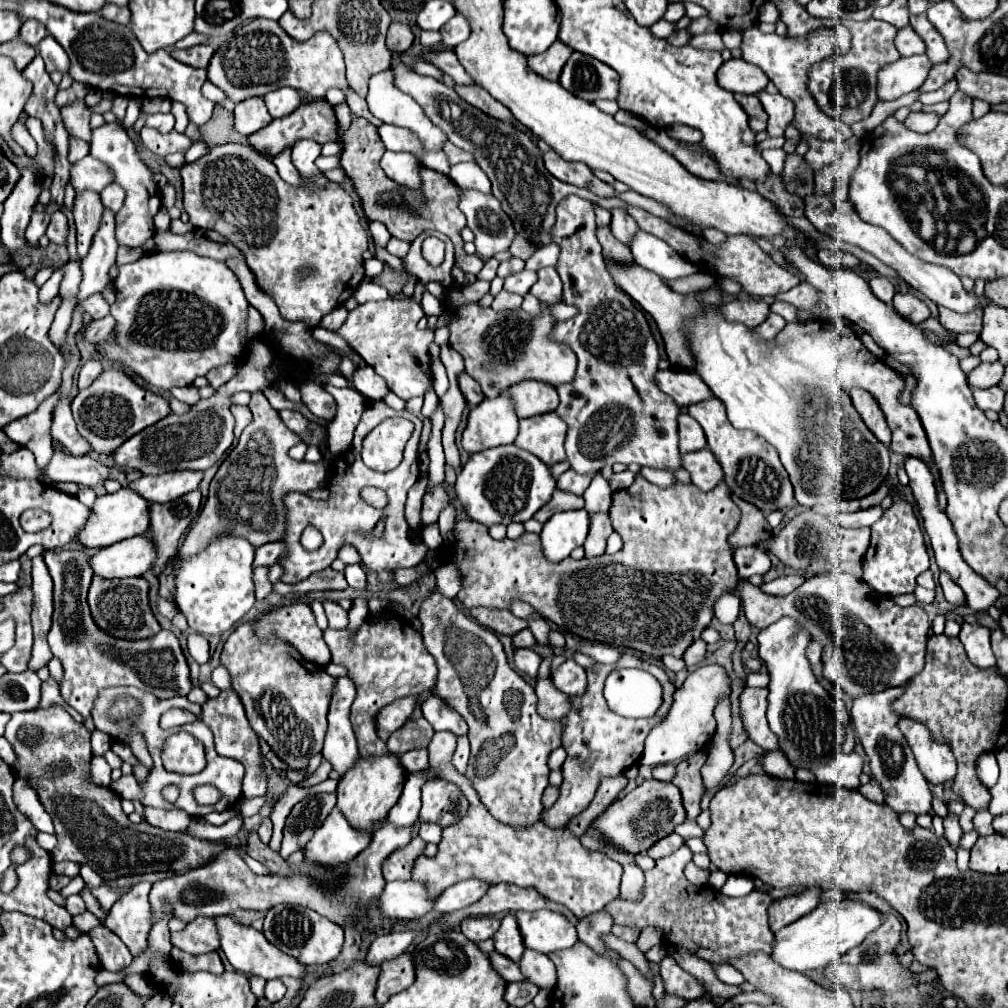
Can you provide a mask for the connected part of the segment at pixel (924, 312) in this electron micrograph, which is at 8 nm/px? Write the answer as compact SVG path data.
M898 292L894 296L894 310L902 318L908 318L908 322L914 322L914 324L918 324L930 316L928 306L920 298L916 298L914 294L900 294Z

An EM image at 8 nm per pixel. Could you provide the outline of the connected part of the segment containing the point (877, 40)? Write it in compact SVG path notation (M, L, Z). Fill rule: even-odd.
M870 18L864 22L848 20L844 24L852 34L852 48L848 50L848 54L834 54L832 58L812 66L808 76L808 90L824 114L830 114L832 118L842 120L844 124L850 126L870 116L874 104L878 102L876 74L882 66L896 62L900 54L894 46L894 38L898 30L888 22Z

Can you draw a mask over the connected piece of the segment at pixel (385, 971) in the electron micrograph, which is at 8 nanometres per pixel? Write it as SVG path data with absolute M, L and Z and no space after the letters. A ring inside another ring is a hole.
M402 954L396 960L384 962L380 966L378 988L376 988L378 1006L382 1006L390 996L406 990L412 982L414 982L414 964L408 954Z

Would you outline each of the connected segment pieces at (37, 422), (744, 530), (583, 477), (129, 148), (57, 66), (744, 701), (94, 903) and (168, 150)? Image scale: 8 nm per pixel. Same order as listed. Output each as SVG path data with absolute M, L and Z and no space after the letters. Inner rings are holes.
M56 390L56 394L50 394L32 414L10 422L2 428L2 432L16 442L18 446L28 448L34 452L38 466L46 466L52 458L52 438L50 438L50 426L52 426L52 414L60 402L62 394Z
M738 500L738 508L742 510L742 520L740 520L736 532L728 538L732 548L752 546L752 544L772 538L774 530L768 526L768 520L762 510L756 510L756 506L752 506L744 500Z
M566 470L560 478L558 478L558 488L572 492L572 494L584 494L584 490L590 486L592 478L600 474L600 472L592 472L592 474L576 474L576 470Z
M110 122L92 130L90 154L108 164L116 176L116 184L126 190L124 206L116 212L116 240L120 246L140 248L148 238L154 236L154 216L160 210L160 188L154 182L154 172L140 160L134 142L128 138L120 122Z
M48 34L48 38L44 38L44 42L40 42L38 52L40 52L40 56L44 58L48 72L60 70L60 72L64 74L64 82L60 82L58 88L60 88L60 90L62 90L62 88L68 88L68 86L72 84L72 82L66 82L66 80L68 80L68 66L70 66L70 60L68 60L64 48Z
M744 688L740 694L740 720L744 724L744 732L752 742L764 750L778 750L778 738L772 734L766 722L766 696L766 688Z
M84 886L84 888L80 890L80 896L84 898L84 902L86 902L86 908L88 908L92 914L96 914L100 920L104 920L104 918L106 918L106 914L100 910L100 904L98 904L98 900L92 896L92 892L88 890L88 886Z
M172 130L172 132L166 134L166 136L156 132L154 142L148 140L146 146L148 146L154 154L158 154L158 156L166 156L166 154L174 154L174 152L186 154L186 150L190 148L190 138L188 138L186 134L176 132L176 130Z

